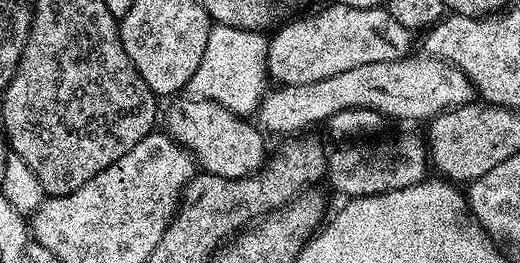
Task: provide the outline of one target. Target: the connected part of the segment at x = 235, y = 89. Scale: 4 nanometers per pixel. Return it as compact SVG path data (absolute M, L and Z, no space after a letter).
M212 24L205 55L201 55L205 63L201 63L197 71L205 71L205 75L215 81L217 89L221 89L215 100L218 105L224 105L236 115L251 115L258 110L259 76L262 78L267 68L267 43L268 38L262 32Z

